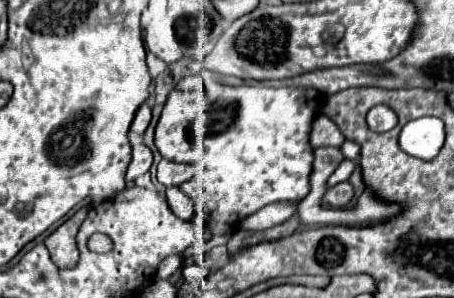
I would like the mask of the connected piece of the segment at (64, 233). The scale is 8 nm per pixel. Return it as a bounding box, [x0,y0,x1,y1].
[44,208,88,268]

